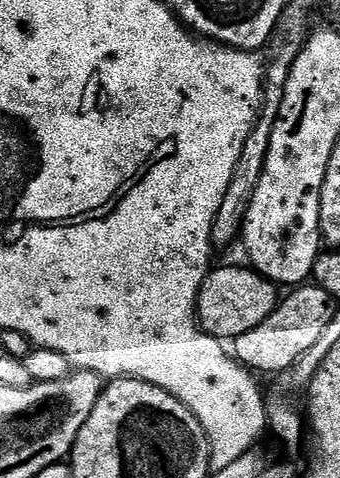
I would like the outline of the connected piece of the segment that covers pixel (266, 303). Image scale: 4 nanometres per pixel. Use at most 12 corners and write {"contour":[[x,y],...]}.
{"contour":[[214,267],[197,299],[222,342],[277,309],[278,285],[252,267]]}

